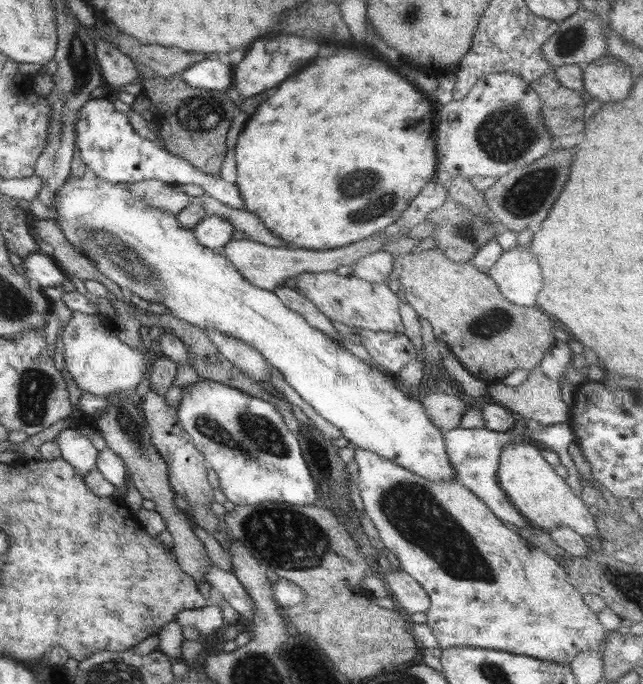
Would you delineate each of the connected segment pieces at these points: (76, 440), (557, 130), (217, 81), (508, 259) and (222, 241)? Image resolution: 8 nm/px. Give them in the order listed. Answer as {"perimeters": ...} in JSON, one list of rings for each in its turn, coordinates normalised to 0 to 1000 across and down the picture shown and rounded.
{"perimeters":[[[[110,623],[89,636],[95,668],[118,684],[128,696],[149,686],[154,658],[143,649],[137,636],[126,635],[124,629],[112,627]]],[[[843,110],[826,121],[840,142],[841,171],[858,202],[908,193],[911,146],[902,135],[871,124],[858,110]]],[[[339,88],[308,89],[280,107],[286,120],[316,132],[351,132],[362,124],[362,99]]],[[[802,358],[793,367],[784,367],[762,390],[760,402],[790,440],[804,447],[835,449],[844,404],[824,363]]],[[[320,316],[300,338],[311,357],[319,361],[344,367],[345,361],[361,349],[364,329],[347,316]]]]}

